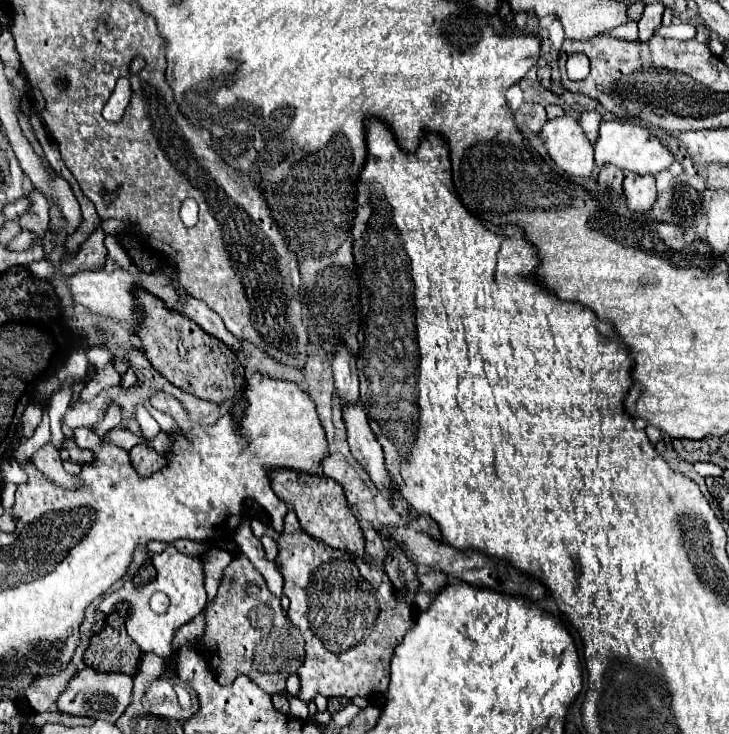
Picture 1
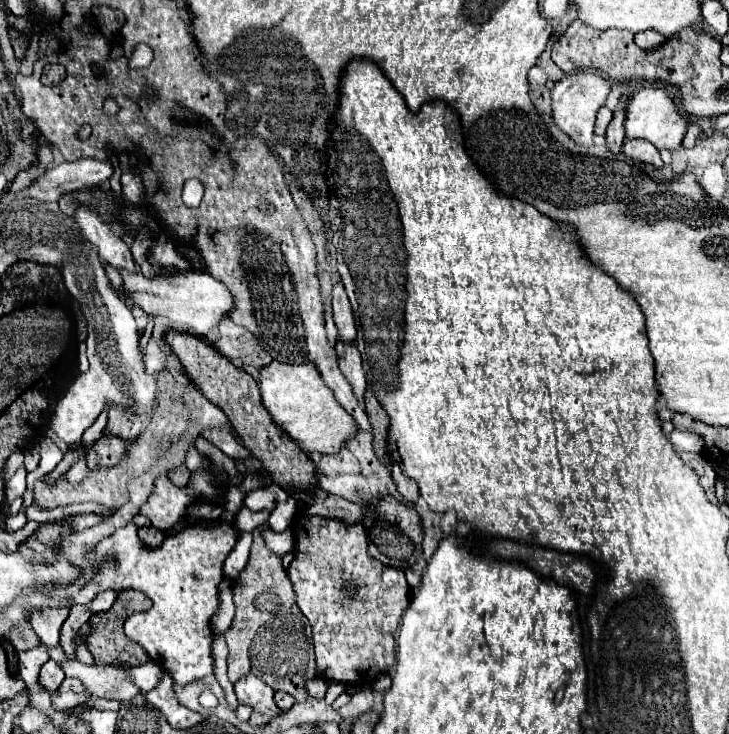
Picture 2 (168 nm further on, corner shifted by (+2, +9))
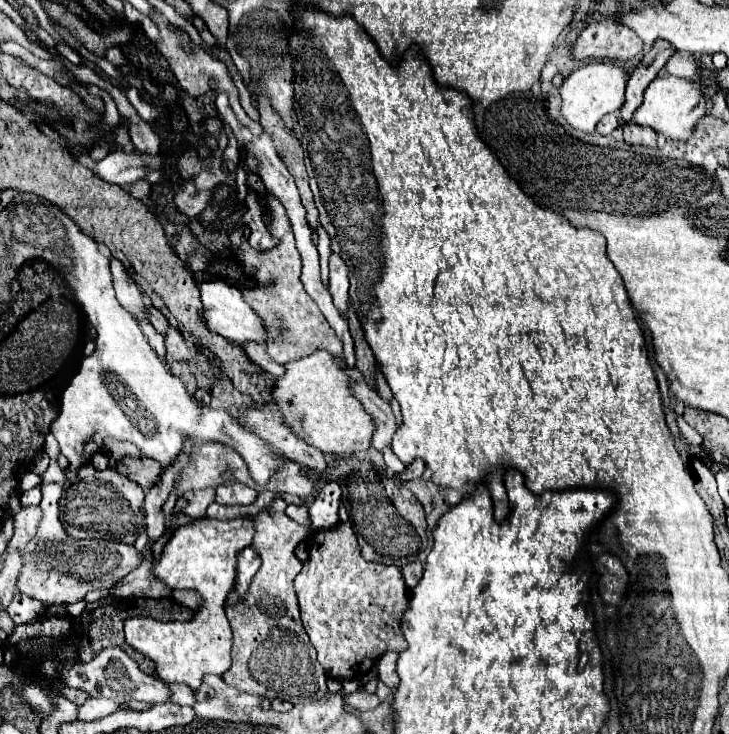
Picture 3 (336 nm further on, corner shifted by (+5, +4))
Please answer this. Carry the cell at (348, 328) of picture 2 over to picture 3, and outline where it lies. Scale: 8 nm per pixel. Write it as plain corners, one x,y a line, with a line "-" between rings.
333,253
329,255
329,291
333,295
335,307
345,315
349,307
349,267
341,259
341,255

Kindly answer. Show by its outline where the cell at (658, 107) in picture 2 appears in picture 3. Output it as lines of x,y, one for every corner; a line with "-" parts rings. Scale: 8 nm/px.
701,71
693,79
675,77
671,73
661,73
661,77
653,79
649,87
645,89
645,101
635,111
633,121
639,125
647,125
655,129
657,133
663,133
671,139
689,139
697,121
707,113
705,105
707,103
701,91

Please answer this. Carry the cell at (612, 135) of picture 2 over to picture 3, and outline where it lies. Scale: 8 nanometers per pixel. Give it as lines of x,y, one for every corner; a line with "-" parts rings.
659,39
659,43
653,43
653,47
649,51
645,51
641,65
633,71
633,75
627,83
625,103
621,107
623,121
633,119
633,113
643,103
643,93
645,93
647,85
659,75
659,71
665,67
665,63
669,61
669,57
673,53
675,53
675,47
671,47
671,43
661,41
661,39

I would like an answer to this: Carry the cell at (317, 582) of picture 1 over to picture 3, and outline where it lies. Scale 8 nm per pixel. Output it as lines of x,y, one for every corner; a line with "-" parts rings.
351,523
315,531
307,541
313,541
307,543
309,561
295,577
303,627
331,679
359,679
385,651
407,649
401,621
409,597
401,569
365,561

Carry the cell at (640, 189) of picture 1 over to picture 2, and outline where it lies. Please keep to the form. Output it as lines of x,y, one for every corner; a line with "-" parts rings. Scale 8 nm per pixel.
626,140
622,152
630,164
646,164
646,166
652,166
654,170
662,168
658,150
646,140

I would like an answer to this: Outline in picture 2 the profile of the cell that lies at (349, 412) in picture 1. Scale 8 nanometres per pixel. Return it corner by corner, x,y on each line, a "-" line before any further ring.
336,342
336,354
338,354
338,366
344,374
344,378
350,382
354,396
358,402
364,402
364,392
366,392
366,378
364,378
364,368
360,360
360,352
356,350
354,344
344,344

